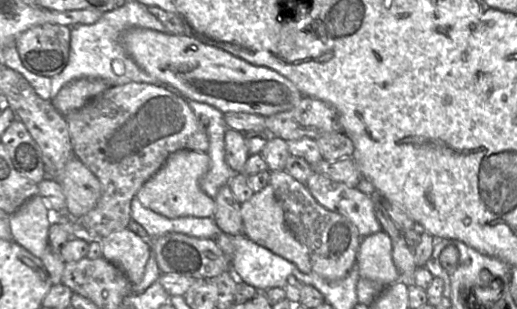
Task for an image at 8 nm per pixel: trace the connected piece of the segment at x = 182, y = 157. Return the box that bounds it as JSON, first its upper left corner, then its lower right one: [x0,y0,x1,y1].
[135,150,215,219]

